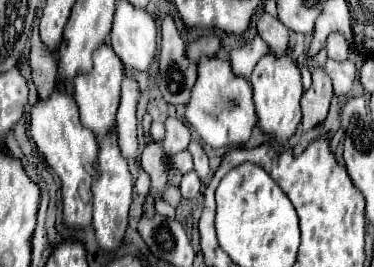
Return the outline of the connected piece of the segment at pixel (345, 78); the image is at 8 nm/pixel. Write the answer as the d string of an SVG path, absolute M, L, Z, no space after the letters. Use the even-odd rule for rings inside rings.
M353 52L344 62L330 60L326 64L326 72L334 82L334 94L348 94L356 82L356 53Z

